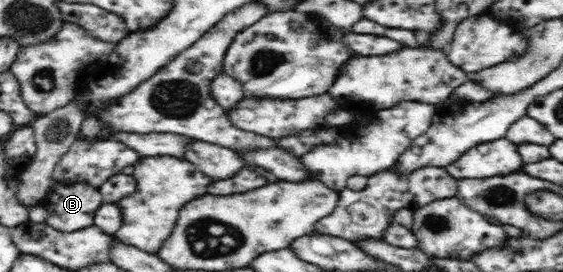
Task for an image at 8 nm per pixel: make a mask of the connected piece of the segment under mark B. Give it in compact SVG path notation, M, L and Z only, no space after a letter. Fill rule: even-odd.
M57 180L40 202L46 209L46 223L57 231L65 232L91 227L95 211L104 204L99 191L84 181L64 183Z

